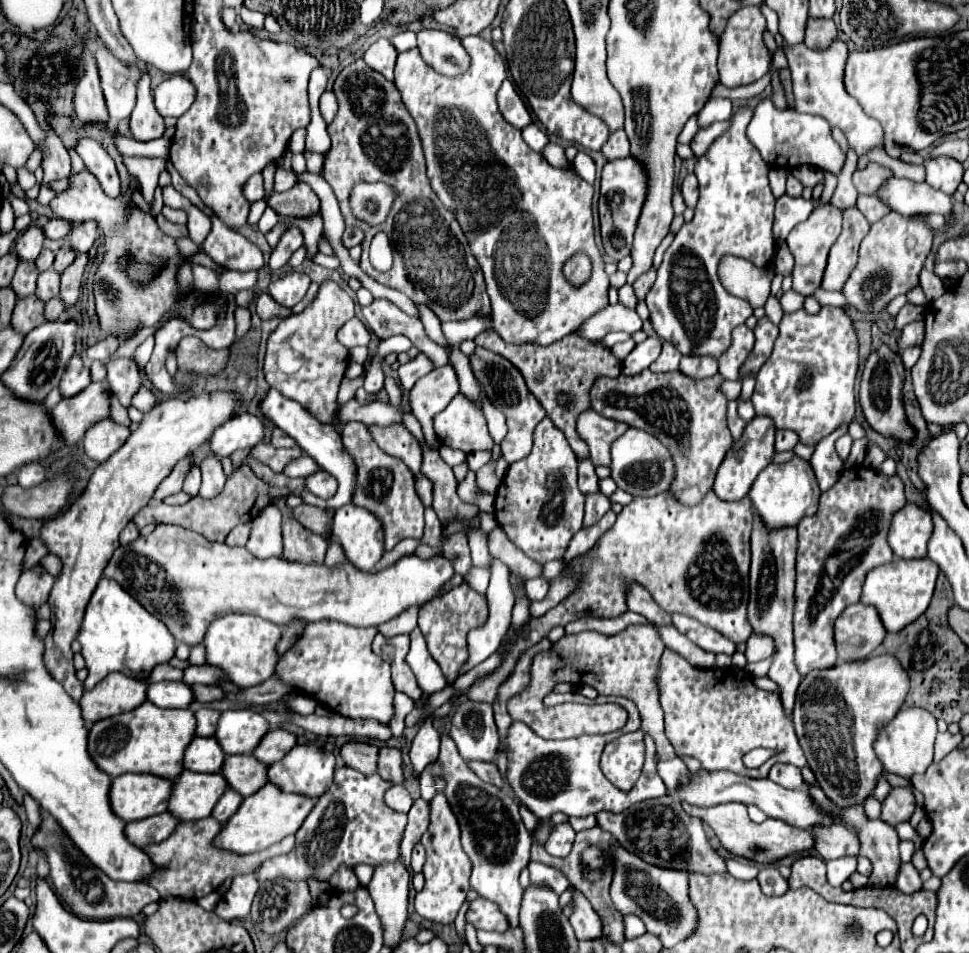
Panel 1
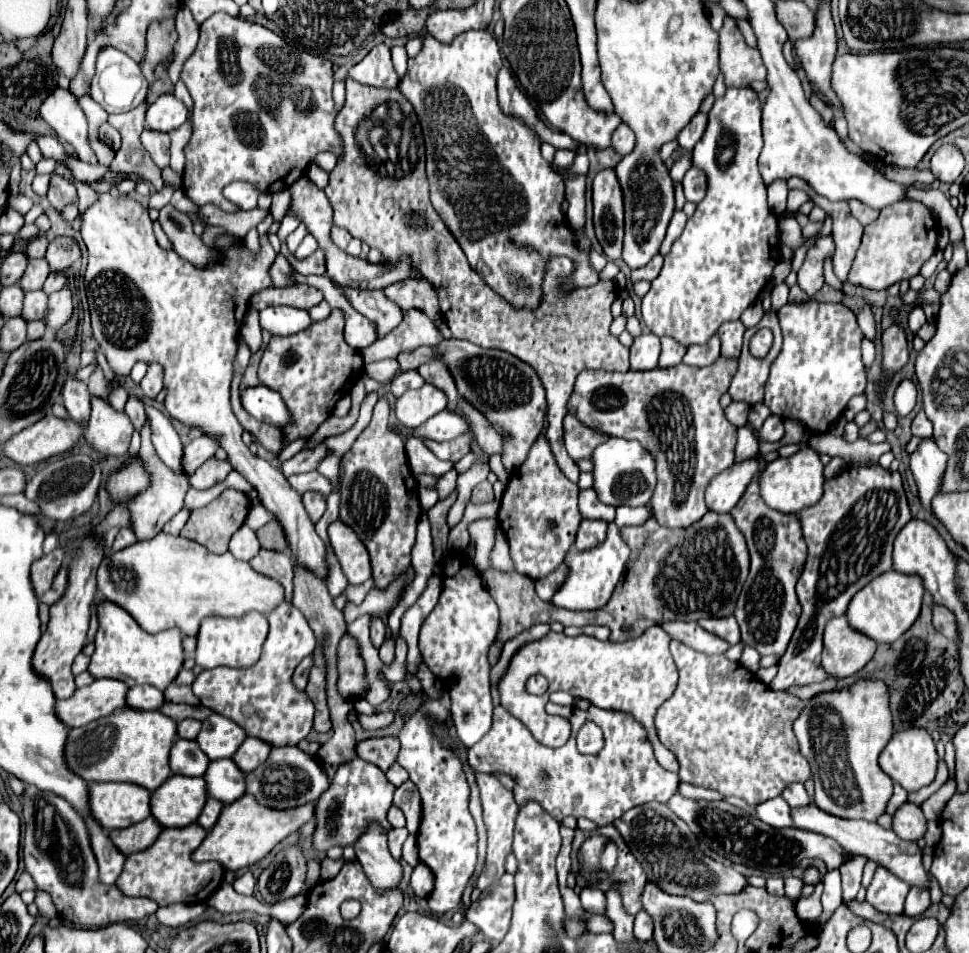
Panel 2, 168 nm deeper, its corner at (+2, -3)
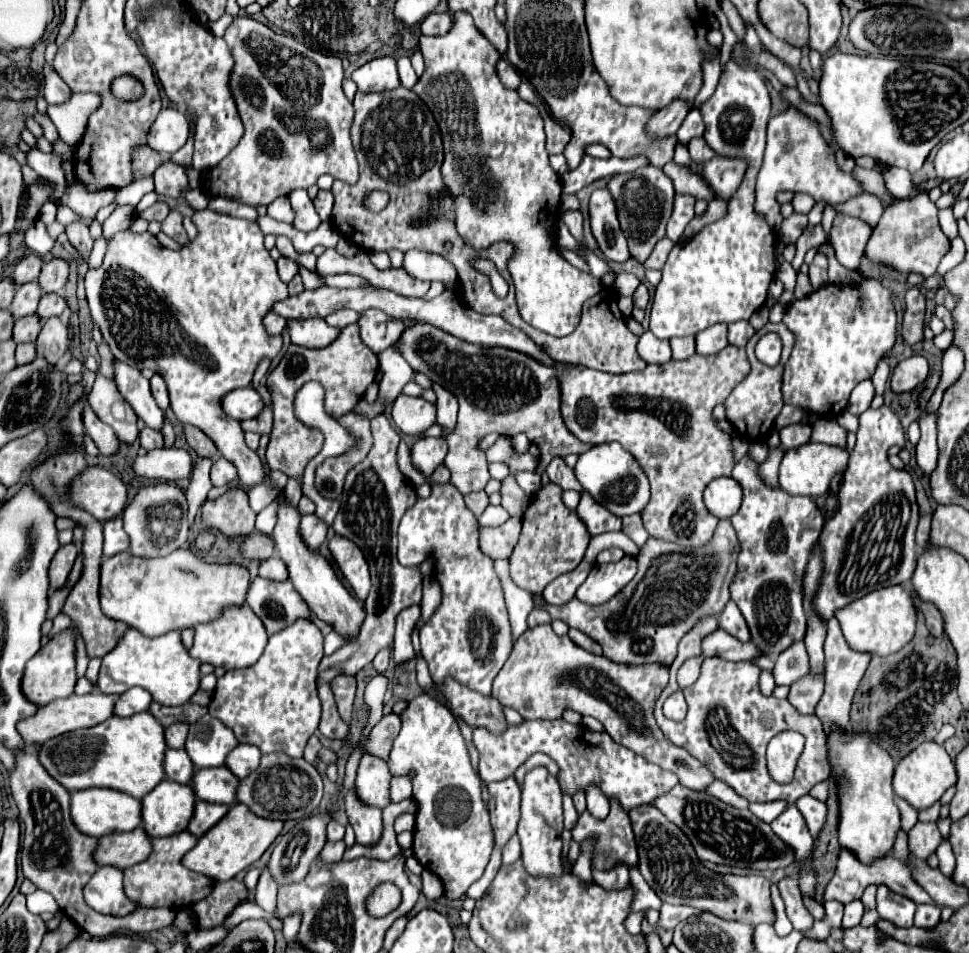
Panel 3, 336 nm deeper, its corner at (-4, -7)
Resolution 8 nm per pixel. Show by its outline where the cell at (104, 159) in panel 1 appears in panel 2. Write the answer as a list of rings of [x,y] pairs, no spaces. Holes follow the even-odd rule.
[[[55,89],[43,101],[39,111],[41,117],[57,131],[57,135],[77,151],[81,161],[97,165],[97,157],[87,139],[87,119],[69,91]]]

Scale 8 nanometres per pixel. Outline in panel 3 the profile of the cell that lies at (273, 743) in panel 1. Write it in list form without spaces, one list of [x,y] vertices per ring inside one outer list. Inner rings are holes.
[[[239,745],[235,747],[225,761],[225,767],[239,779],[251,775],[259,767],[261,751],[255,745]]]

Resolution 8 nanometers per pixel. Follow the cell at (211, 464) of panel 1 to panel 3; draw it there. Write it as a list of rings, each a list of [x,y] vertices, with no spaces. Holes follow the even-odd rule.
[[[217,457],[215,463],[213,463],[213,469],[211,469],[211,481],[213,481],[213,485],[215,487],[223,487],[223,485],[231,483],[235,477],[237,477],[235,465],[231,465],[223,457]]]

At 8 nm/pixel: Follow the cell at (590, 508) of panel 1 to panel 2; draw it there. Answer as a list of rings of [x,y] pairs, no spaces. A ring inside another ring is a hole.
[[[581,521],[579,531],[577,531],[577,539],[575,539],[575,547],[579,551],[591,549],[597,543],[601,543],[605,539],[605,531],[607,531],[607,521]]]

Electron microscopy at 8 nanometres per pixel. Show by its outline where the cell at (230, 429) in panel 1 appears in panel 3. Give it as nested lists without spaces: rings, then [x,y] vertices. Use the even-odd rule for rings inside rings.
[[[153,449],[133,461],[133,471],[143,479],[173,481],[185,479],[191,473],[191,455],[185,449]]]

